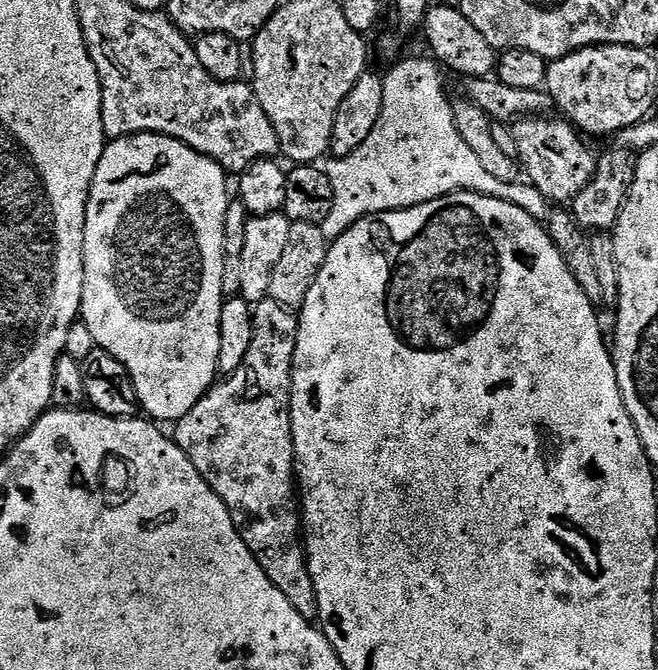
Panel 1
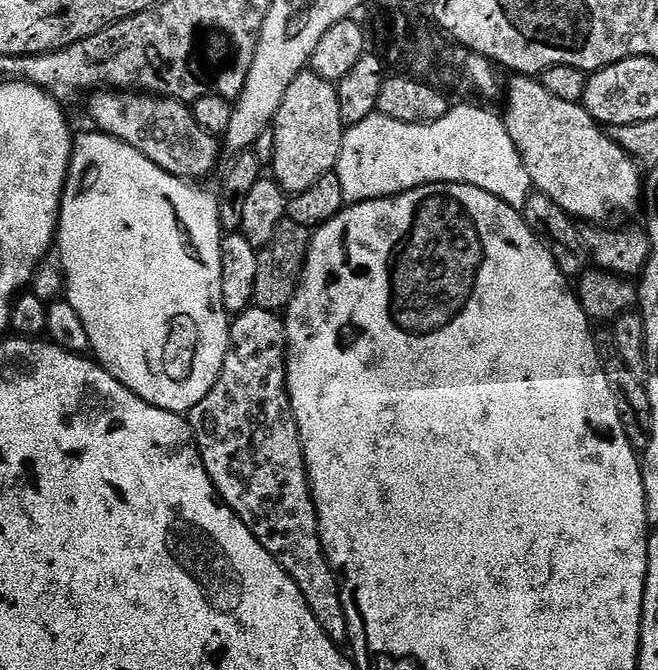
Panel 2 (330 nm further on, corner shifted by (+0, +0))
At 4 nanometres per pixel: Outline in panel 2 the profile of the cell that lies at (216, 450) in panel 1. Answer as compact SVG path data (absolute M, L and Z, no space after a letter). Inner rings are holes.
M255 306L239 313L230 324L228 353L218 374L218 382L214 382L210 394L206 394L206 398L192 408L190 423L200 457L206 466L206 474L212 479L217 496L283 566L298 590L302 590L302 598L306 598L310 614L318 618L318 626L322 626L324 633L340 646L348 640L348 623L338 577L320 544L316 507L304 465L304 448L300 445L296 420L292 417L292 404L288 400L287 342L284 321L277 313Z

